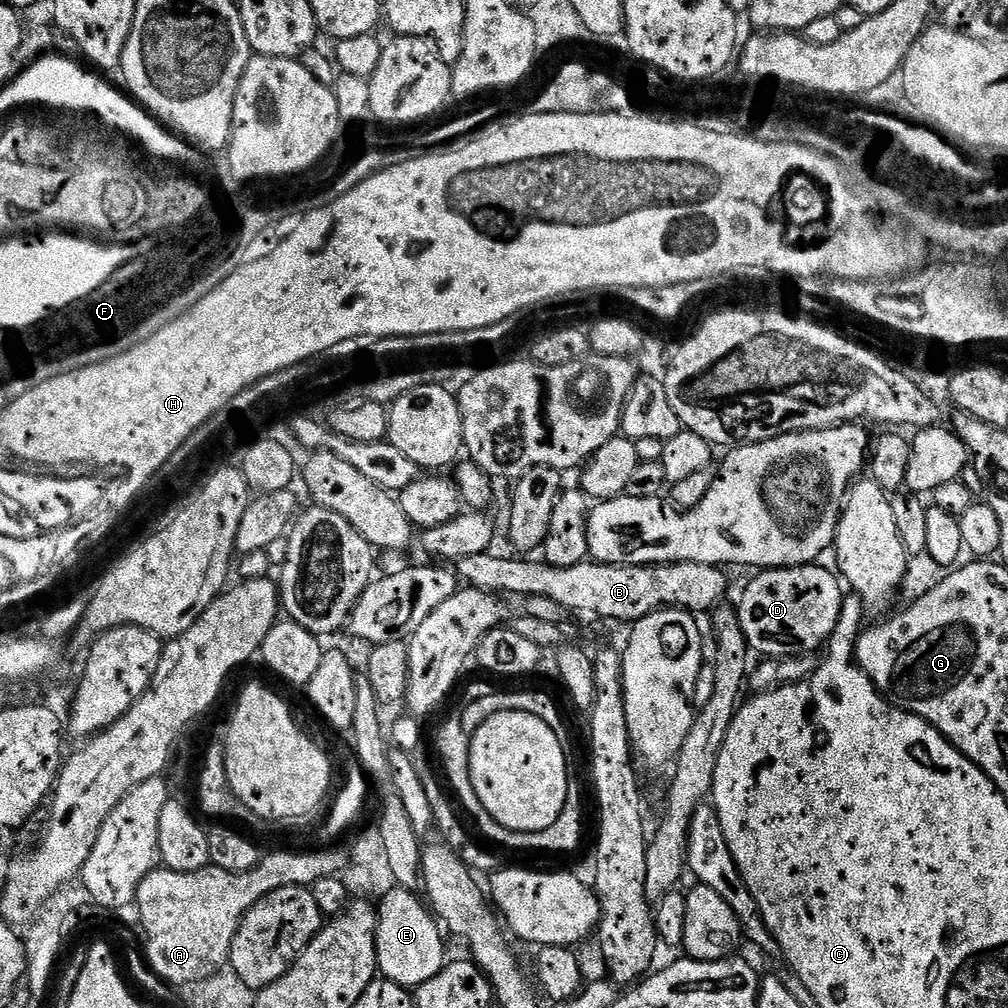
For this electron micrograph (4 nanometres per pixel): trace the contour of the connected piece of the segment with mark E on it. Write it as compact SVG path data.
M397 886L378 901L376 913L376 967L379 975L405 990L419 988L437 976L446 963L441 925L427 903L415 895L415 891Z

